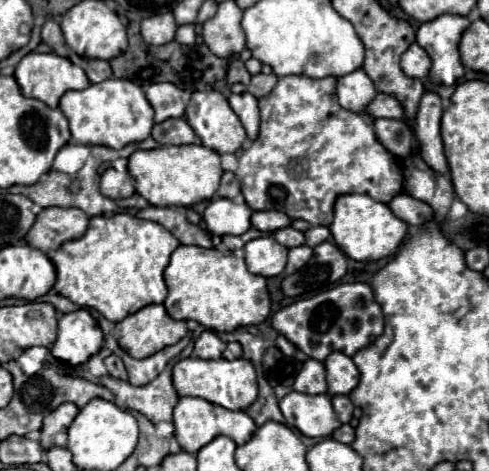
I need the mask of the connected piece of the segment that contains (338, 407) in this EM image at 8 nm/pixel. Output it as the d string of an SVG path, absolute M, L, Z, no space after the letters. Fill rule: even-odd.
M334 395L332 397L332 405L334 405L334 411L336 411L340 423L348 423L352 419L354 405L352 405L352 401L346 395Z

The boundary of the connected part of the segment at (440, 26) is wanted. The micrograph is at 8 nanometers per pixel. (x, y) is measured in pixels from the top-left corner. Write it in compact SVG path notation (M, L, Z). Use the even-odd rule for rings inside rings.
M444 13L420 25L416 33L416 43L424 47L432 59L432 69L428 75L430 81L454 85L464 76L464 67L458 55L458 39L468 25L468 17L450 13Z

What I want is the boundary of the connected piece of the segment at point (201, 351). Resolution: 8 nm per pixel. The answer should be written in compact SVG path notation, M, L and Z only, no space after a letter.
M204 331L194 343L194 355L200 359L220 359L224 349L226 343L214 331Z

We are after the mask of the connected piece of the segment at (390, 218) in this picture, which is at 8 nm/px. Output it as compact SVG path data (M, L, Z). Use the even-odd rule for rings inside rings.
M340 195L334 205L334 219L330 223L334 243L354 261L378 261L390 257L402 245L408 225L398 219L386 203L374 201L368 195Z

